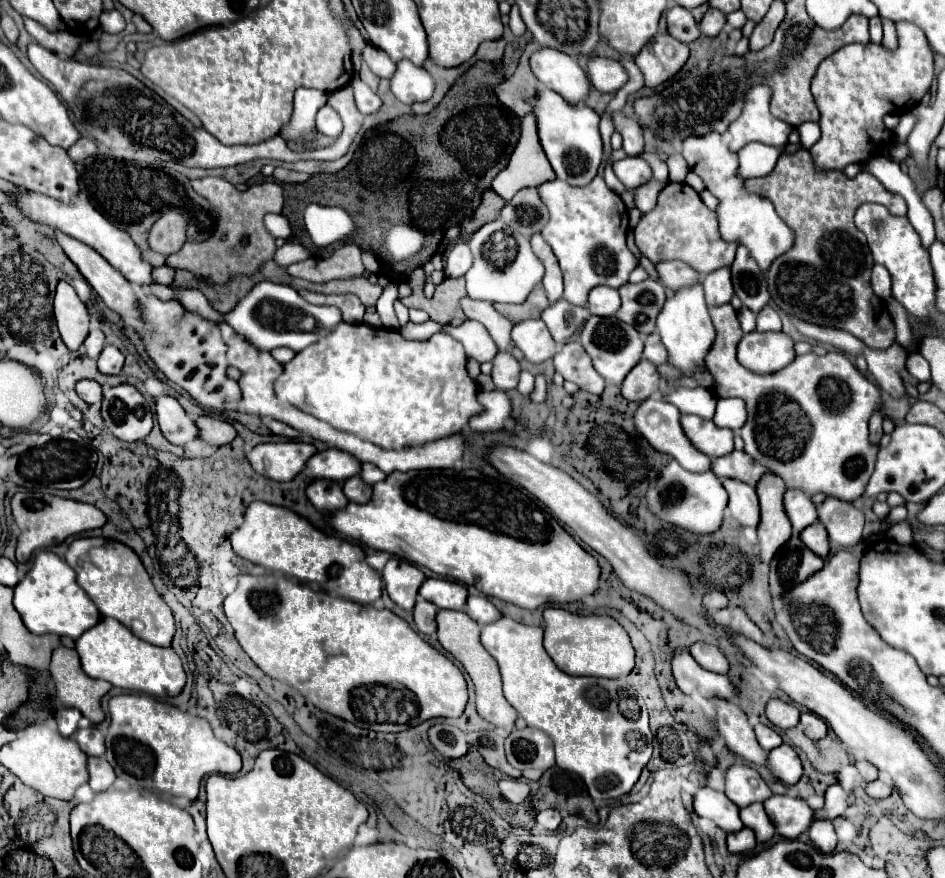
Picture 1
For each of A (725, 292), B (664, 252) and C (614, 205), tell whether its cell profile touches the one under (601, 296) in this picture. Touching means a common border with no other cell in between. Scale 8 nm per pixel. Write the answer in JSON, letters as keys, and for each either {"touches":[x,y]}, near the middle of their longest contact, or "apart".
{"A":"apart","B":"apart","C":{"touches":[598,285]}}

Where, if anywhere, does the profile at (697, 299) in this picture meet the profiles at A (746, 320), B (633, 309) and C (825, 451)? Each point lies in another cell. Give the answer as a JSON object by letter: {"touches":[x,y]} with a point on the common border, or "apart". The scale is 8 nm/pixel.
{"A":"apart","B":{"touches":[658,313]},"C":{"touches":[713,338]}}

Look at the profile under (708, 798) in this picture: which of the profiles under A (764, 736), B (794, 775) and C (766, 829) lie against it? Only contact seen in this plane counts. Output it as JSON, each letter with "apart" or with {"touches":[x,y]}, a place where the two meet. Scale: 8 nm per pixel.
{"A":"apart","B":"apart","C":{"touches":[740,819]}}

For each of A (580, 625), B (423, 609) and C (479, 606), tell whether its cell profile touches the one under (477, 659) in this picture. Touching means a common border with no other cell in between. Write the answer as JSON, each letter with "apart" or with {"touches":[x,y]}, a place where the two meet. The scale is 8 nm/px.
{"A":"apart","B":{"touches":[436,621]},"C":{"touches":[472,619]}}

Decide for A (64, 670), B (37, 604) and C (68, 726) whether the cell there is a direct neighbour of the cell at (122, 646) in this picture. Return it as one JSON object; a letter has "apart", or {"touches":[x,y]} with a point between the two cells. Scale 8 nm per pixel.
{"A":{"touches":[86,673]},"B":{"touches":[89,628]},"C":"apart"}

